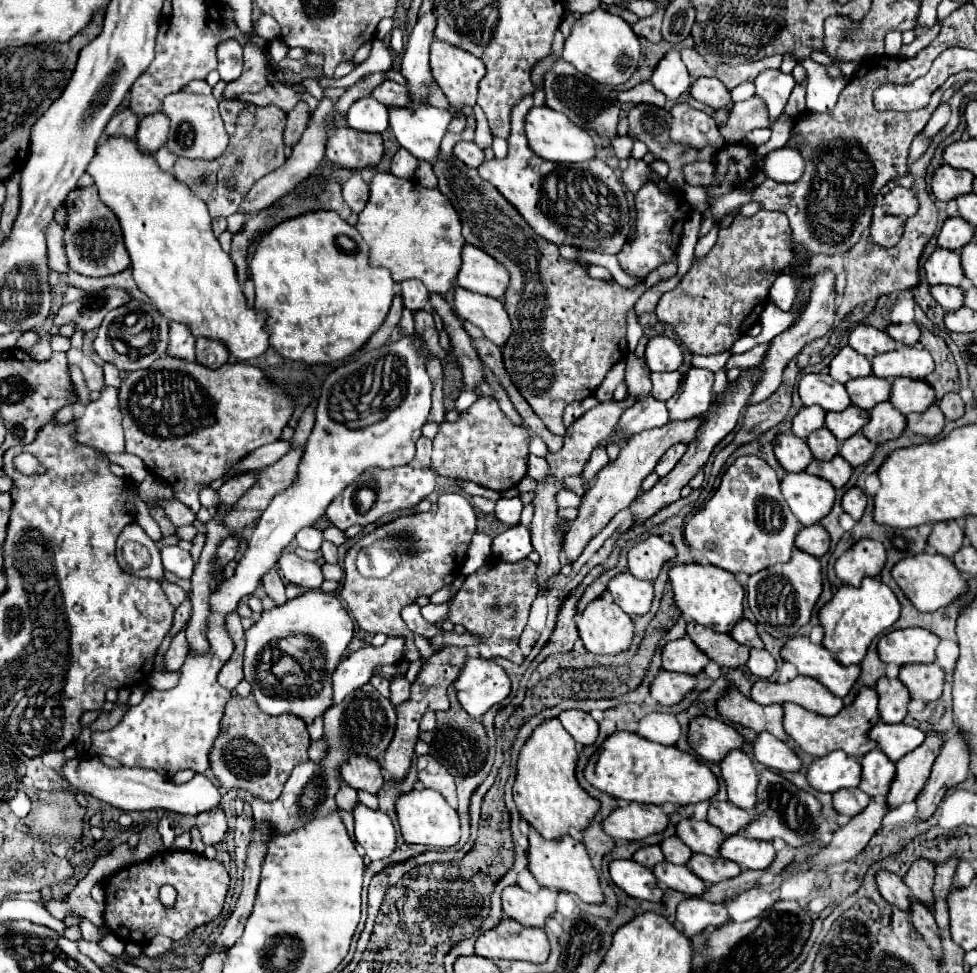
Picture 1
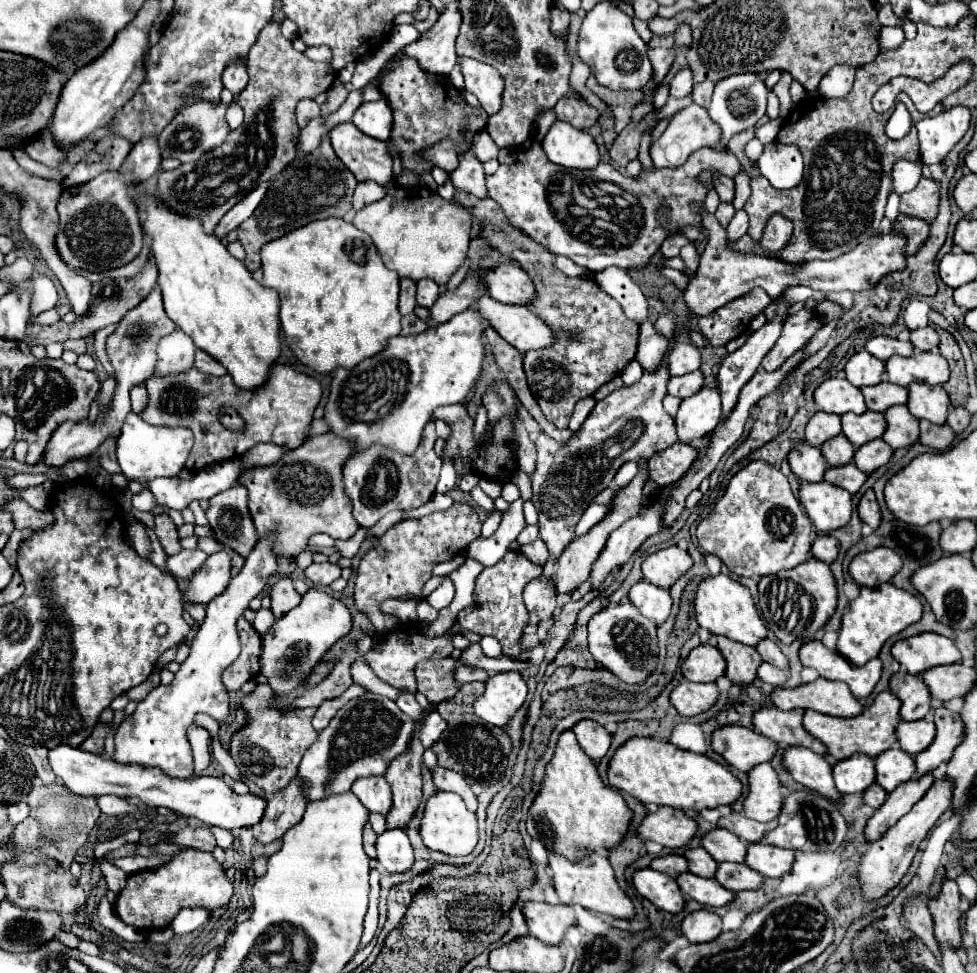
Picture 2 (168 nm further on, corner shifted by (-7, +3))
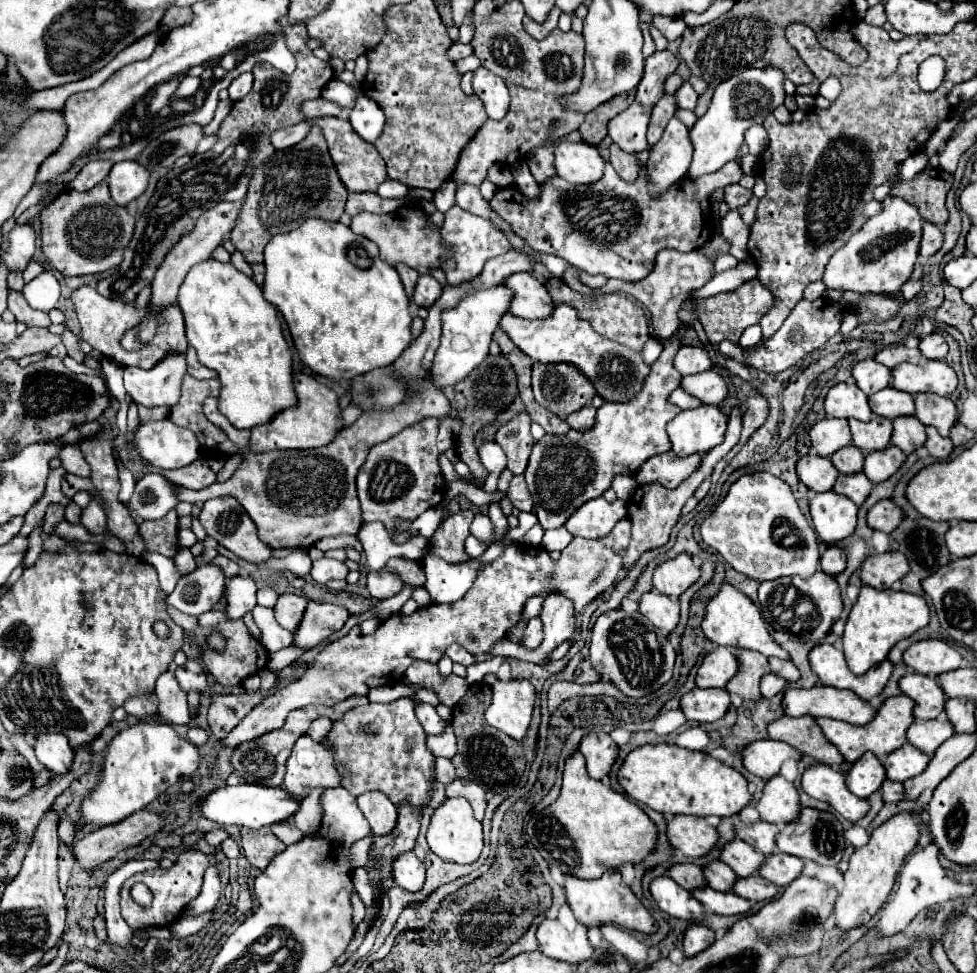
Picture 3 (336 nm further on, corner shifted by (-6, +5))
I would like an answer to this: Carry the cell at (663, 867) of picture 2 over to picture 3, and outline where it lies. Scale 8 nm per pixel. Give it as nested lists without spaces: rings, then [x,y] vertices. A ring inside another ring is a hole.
[[[677,863],[677,865],[671,865],[667,875],[671,879],[675,879],[681,887],[685,887],[687,891],[693,891],[695,887],[701,887],[705,885],[705,879],[703,879],[703,873],[701,873],[701,867],[693,865],[693,863]]]

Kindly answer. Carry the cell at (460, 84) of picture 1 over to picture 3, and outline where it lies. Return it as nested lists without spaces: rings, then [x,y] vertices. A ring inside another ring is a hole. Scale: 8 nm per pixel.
[[[479,67],[473,71],[473,91],[485,103],[487,115],[491,119],[503,119],[509,111],[509,91],[501,77]]]

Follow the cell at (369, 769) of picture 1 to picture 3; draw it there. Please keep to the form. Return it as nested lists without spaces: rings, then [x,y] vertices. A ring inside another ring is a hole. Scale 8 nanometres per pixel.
[[[367,791],[357,797],[359,809],[367,817],[375,835],[387,835],[397,823],[397,807],[381,791]]]

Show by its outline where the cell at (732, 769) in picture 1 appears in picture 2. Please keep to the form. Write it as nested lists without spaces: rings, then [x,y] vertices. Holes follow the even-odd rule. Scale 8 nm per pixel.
[[[770,763],[756,765],[748,773],[748,783],[750,783],[750,793],[744,801],[744,815],[760,823],[776,819],[784,805],[786,789],[778,779],[776,771],[772,769],[772,765]]]

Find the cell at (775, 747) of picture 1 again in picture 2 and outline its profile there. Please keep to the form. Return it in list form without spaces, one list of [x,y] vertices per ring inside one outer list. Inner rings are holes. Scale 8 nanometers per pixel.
[[[788,747],[784,753],[784,765],[806,789],[822,795],[828,801],[842,803],[842,793],[838,793],[832,781],[832,767],[822,755],[816,755],[806,747]]]

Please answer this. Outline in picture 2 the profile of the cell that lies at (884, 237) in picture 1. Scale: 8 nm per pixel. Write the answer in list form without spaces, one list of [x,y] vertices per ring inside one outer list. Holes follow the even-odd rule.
[[[904,217],[902,221],[896,221],[894,229],[900,229],[906,235],[906,239],[908,239],[906,253],[908,255],[918,253],[920,245],[924,245],[924,241],[928,239],[928,233],[930,233],[930,225],[916,217]]]

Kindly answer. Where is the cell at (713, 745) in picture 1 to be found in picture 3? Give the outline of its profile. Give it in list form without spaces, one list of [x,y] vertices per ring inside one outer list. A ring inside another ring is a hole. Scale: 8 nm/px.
[[[759,739],[743,747],[743,765],[747,771],[761,779],[769,779],[771,775],[779,773],[779,767],[785,759],[799,759],[801,753],[793,751],[791,745],[783,741],[771,741],[771,739]]]

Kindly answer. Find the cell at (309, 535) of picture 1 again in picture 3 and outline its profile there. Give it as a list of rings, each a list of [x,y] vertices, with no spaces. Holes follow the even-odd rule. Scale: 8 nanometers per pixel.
[[[295,551],[295,553],[291,553],[291,555],[285,557],[285,559],[271,561],[271,567],[277,569],[277,571],[289,569],[289,571],[293,571],[297,577],[305,577],[305,575],[309,575],[309,571],[311,571],[311,559],[309,559],[305,553]]]

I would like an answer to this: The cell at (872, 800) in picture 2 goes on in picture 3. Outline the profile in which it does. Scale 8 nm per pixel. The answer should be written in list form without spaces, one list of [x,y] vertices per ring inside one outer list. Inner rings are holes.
[[[885,781],[879,789],[881,797],[883,797],[883,803],[897,803],[903,799],[903,785],[901,783],[895,783],[895,781]]]

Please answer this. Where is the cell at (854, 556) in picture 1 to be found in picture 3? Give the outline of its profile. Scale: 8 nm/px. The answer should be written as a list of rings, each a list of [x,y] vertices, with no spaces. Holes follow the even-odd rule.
[[[893,551],[875,553],[863,561],[861,581],[863,585],[875,589],[887,589],[903,575],[907,575],[907,571],[909,571],[909,563],[903,553],[893,553]]]

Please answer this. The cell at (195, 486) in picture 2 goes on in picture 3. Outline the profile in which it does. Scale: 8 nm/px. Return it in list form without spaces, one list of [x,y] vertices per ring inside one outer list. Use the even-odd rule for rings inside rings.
[[[147,473],[137,481],[135,495],[127,505],[133,519],[139,517],[141,521],[147,521],[163,517],[167,511],[175,509],[177,503],[177,485],[159,473]]]

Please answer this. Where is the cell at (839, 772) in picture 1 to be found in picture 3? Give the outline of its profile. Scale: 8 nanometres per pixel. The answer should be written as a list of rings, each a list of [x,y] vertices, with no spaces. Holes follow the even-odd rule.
[[[869,751],[863,753],[845,775],[847,789],[861,799],[875,793],[883,781],[885,781],[885,769],[881,761]]]

